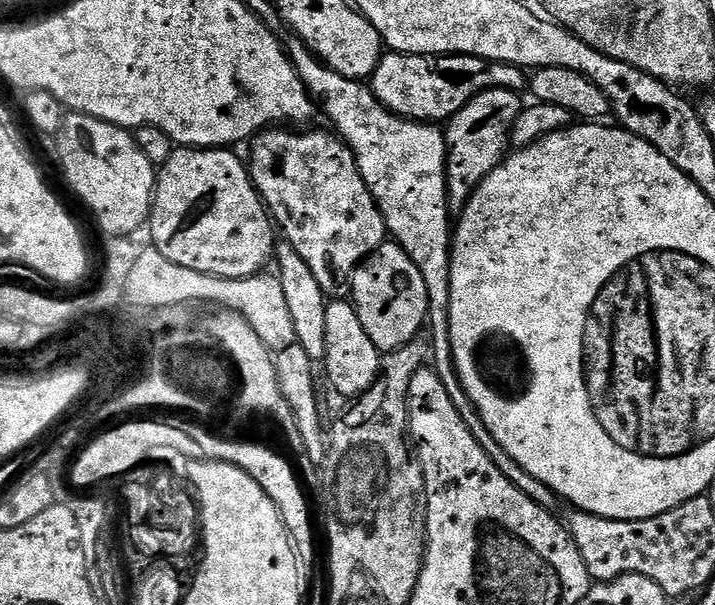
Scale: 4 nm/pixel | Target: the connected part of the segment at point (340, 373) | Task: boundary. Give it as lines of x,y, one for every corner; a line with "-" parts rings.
336,298
326,310
326,365
328,380
340,396
363,397
371,393
381,374
382,353
370,342
362,322
358,322
356,307
347,299

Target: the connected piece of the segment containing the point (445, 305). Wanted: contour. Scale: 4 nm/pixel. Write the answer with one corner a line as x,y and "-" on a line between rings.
436,296
436,300
428,300
428,318
426,321
428,331
432,336
432,346
434,348
434,361
432,366
442,378
443,385
446,386
447,393
450,394
450,400
454,402
454,406
458,409
459,417
466,422
467,428
478,439
479,445
482,446
486,454
490,456
490,460
494,462
494,466
505,474
506,478
518,490
522,490
532,501
538,502
543,509
554,512
557,506
560,506
558,495
542,482
538,482
532,475
527,474
504,450
490,430
487,430
484,420
481,418
480,411
470,402
469,395
465,392
465,383
457,377
456,364
453,362
453,348
450,346
450,326
449,326
449,296

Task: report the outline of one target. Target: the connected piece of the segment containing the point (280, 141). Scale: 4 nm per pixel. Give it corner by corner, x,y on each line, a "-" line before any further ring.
269,126
250,141
252,160
250,171
260,199
264,201
279,231
284,231
283,239
302,254
302,262
310,266
318,286
325,294
340,294
349,287
356,267
371,252
385,243
386,229
383,215
372,196
372,192
356,165
355,154
340,136
328,132
308,132
312,130
289,130
284,126

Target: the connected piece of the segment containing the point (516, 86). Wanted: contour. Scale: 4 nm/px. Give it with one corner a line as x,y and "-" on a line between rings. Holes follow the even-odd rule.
385,51
370,77
373,94
394,115
408,120
447,122
462,106
491,88
505,88
520,94
529,87
525,69
517,64
494,62
477,56
406,56
-
441,120
441,121
440,121

